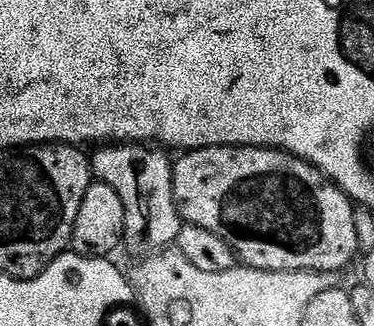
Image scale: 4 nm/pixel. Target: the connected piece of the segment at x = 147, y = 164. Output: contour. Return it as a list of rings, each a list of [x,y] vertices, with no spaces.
[[[132,142],[102,145],[97,150],[98,152],[90,155],[90,173],[97,182],[112,185],[112,189],[116,189],[116,193],[120,196],[120,201],[124,201],[125,250],[130,250],[132,254],[138,255],[137,257],[149,257],[177,244],[178,234],[184,225],[184,220],[174,200],[174,164],[171,156],[166,156],[169,154],[161,146],[146,146]]]

